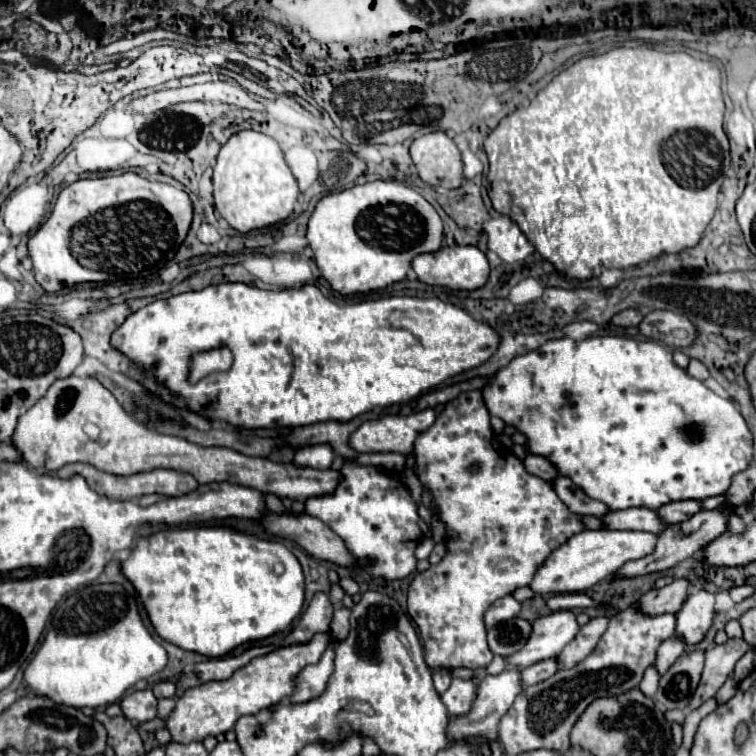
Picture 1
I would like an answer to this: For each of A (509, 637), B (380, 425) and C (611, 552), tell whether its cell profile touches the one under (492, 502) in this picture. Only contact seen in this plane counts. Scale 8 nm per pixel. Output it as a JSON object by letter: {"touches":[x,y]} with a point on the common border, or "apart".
{"A":{"touches":[487,643]},"B":{"touches":[423,431]},"C":{"touches":[551,552]}}

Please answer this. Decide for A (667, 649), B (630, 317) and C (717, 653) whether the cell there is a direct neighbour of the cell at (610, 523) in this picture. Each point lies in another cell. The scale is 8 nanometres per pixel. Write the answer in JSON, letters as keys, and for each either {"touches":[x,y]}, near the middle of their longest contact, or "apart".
{"A":"apart","B":"apart","C":"apart"}

